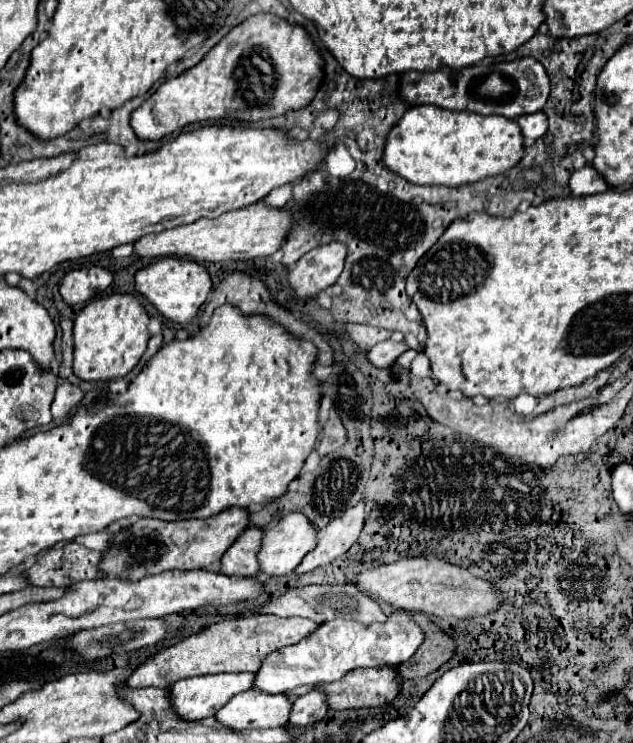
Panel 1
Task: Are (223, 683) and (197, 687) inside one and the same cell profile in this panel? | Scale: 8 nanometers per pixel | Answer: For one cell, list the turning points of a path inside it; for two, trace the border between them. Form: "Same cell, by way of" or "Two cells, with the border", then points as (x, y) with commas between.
Same cell, by way of (210, 686)

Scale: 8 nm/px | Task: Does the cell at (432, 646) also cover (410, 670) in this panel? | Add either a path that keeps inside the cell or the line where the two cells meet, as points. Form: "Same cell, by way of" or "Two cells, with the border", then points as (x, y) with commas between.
Same cell, by way of (416, 670)

